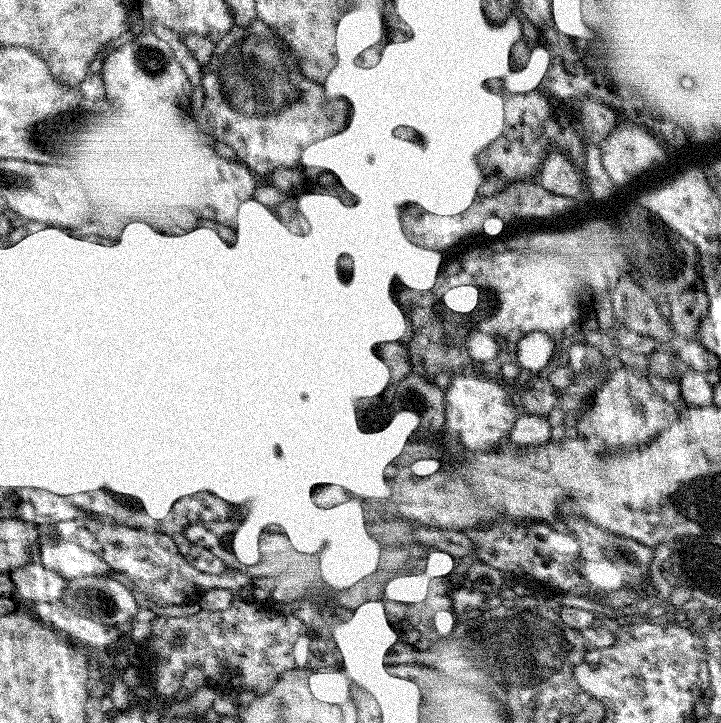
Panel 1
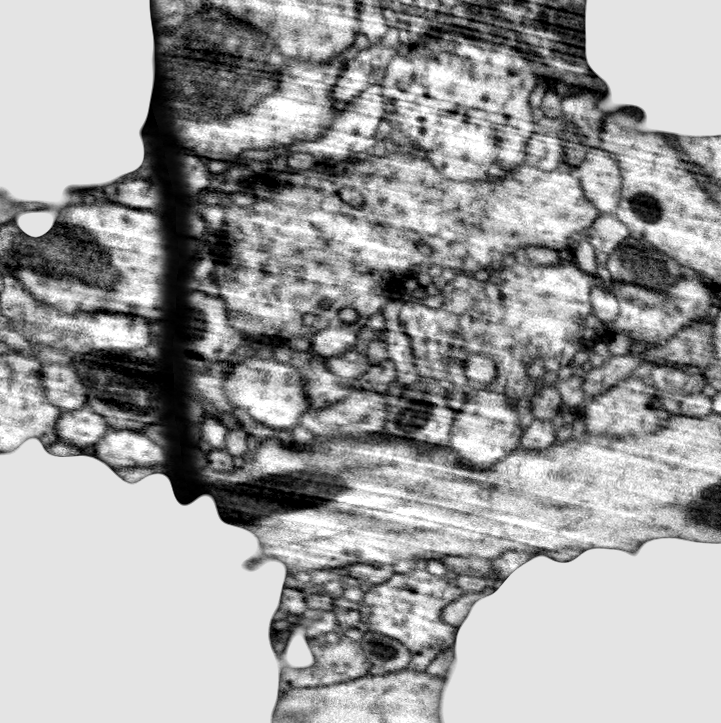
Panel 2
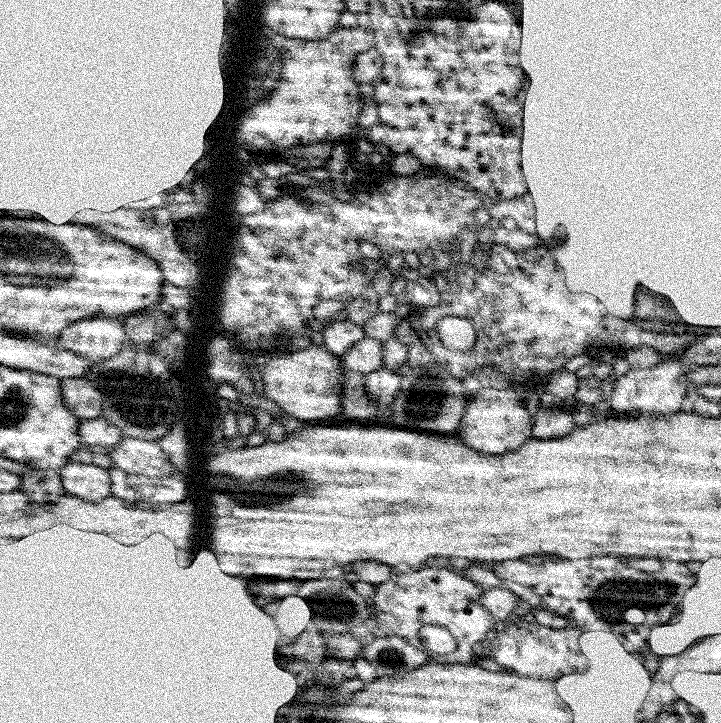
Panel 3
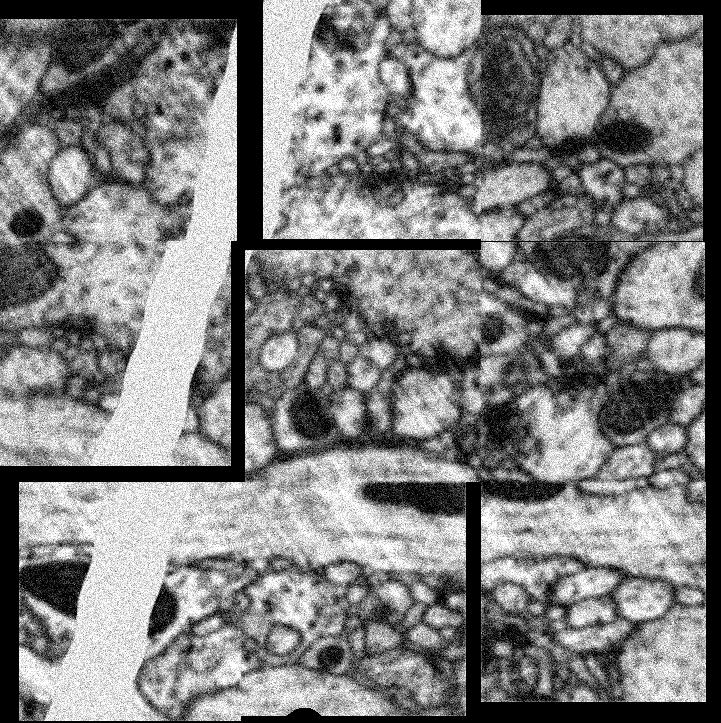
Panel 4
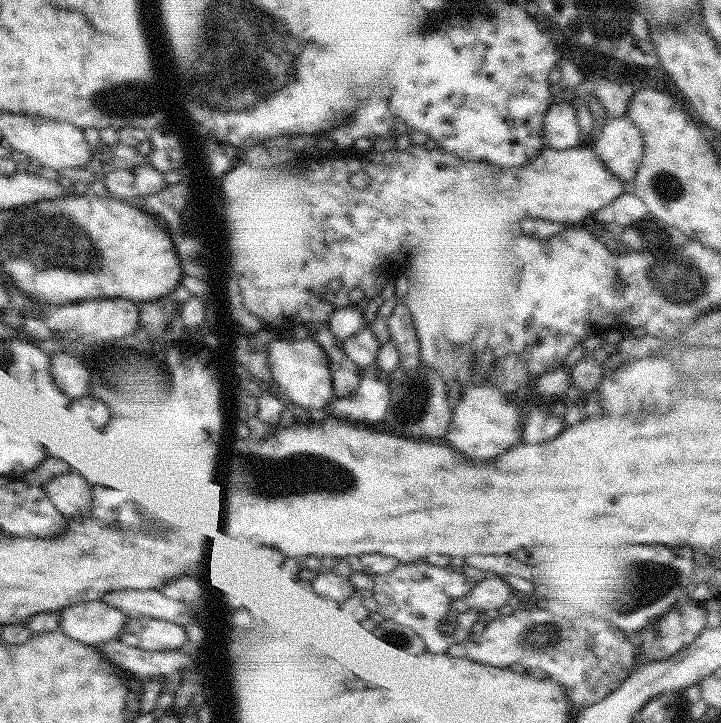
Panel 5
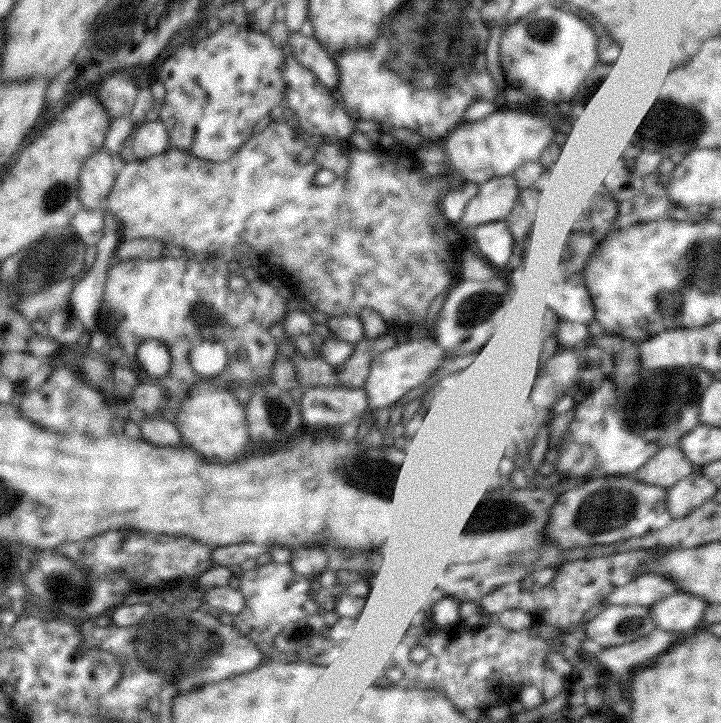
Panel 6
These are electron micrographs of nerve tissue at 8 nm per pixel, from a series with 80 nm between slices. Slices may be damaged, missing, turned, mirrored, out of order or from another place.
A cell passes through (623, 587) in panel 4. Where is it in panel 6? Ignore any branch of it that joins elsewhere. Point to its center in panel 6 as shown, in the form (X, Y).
(678, 612)

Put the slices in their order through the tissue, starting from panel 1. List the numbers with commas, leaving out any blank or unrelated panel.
1, 6, 2, 5, 4, 3

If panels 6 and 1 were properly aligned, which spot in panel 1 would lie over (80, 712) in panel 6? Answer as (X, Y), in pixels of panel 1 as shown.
(623, 715)

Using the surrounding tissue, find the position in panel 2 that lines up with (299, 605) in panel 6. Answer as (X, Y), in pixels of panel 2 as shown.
(381, 617)

